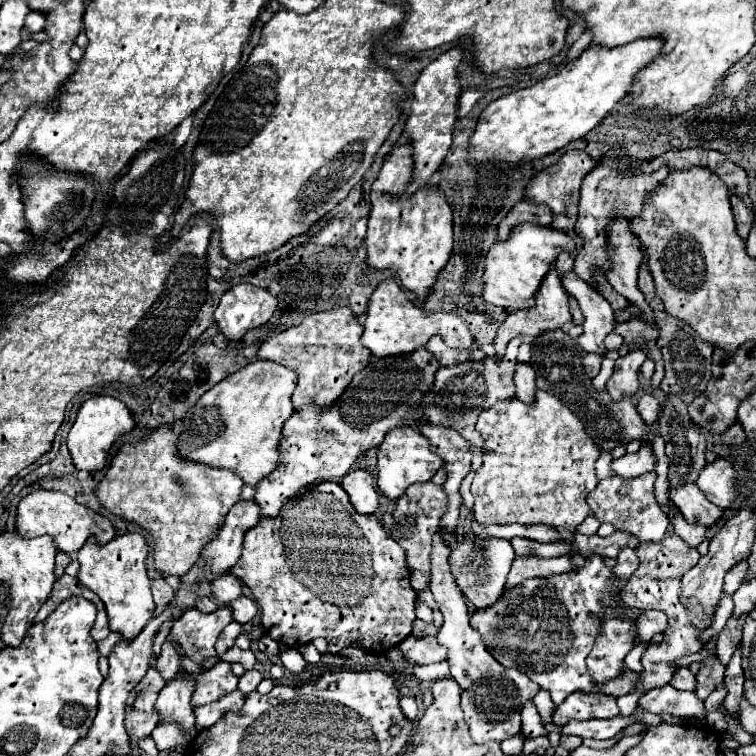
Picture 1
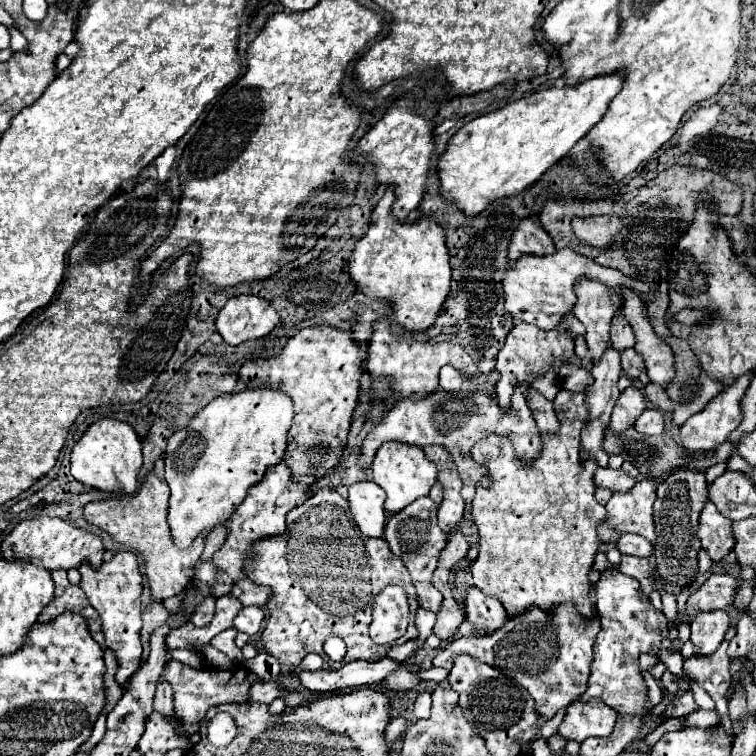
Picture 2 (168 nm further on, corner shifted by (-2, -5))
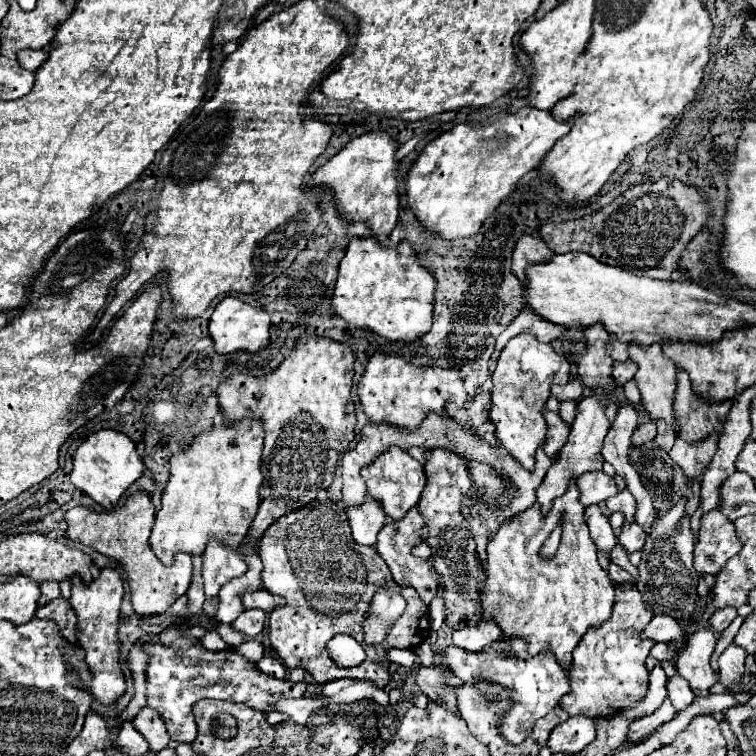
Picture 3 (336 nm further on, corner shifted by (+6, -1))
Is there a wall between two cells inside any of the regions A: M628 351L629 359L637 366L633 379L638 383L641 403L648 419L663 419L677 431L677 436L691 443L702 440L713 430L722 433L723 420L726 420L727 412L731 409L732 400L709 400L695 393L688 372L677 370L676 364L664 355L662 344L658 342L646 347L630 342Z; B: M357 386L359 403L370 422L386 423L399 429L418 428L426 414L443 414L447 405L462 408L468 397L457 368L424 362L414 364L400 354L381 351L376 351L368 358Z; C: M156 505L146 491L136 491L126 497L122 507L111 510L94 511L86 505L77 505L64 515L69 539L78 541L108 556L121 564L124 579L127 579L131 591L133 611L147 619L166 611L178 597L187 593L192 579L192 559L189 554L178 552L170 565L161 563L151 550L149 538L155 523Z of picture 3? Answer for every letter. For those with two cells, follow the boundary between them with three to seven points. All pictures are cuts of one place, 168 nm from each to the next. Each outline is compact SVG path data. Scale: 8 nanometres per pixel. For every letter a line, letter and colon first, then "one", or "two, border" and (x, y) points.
A: two, border (677, 370), (672, 400), (672, 416), (678, 428), (677, 432)
B: one
C: one

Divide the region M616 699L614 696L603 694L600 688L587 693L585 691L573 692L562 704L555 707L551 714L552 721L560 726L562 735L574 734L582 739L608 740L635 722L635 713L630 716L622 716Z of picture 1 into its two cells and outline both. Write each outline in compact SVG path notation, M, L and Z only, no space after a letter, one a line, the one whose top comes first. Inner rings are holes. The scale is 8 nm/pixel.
M600 688L592 692L576 691L570 694L562 704L555 707L552 721L563 726L569 720L592 720L615 718L620 713L617 698L603 694Z
M635 713L630 714L630 716L618 714L615 718L610 719L569 720L560 726L560 730L562 735L574 734L582 739L608 740L608 738L617 736L618 732L634 722Z

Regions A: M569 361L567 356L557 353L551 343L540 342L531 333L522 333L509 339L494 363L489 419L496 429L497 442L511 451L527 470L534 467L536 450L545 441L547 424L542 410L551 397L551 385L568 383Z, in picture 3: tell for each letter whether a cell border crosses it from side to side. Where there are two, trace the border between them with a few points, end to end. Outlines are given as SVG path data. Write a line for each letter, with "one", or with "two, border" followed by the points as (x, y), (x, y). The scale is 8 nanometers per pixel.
A: one

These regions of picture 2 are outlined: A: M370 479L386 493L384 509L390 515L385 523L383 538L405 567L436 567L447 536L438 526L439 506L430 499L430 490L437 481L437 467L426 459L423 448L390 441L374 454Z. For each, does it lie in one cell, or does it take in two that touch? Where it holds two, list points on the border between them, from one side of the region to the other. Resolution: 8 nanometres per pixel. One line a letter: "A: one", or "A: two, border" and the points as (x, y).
A: two, border (428, 496), (419, 496), (399, 511), (390, 515)

